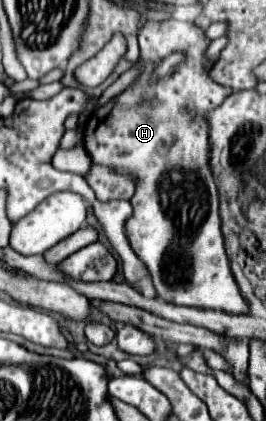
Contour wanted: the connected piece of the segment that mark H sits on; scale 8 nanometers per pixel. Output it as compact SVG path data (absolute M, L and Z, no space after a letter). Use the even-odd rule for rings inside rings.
M176 19L148 21L138 27L138 43L140 61L146 63L144 69L126 91L90 114L90 126L84 127L84 149L96 165L110 167L118 175L130 175L134 179L136 191L130 199L132 215L126 219L126 237L134 253L148 267L158 297L174 305L244 315L248 313L248 303L240 295L238 283L230 271L224 237L220 231L218 193L208 163L210 128L204 118L206 112L219 106L224 97L234 90L210 79L208 71L204 69L204 51L208 47L208 39L204 37L204 31L192 23L182 23ZM176 51L184 53L184 59L176 71L166 77L156 77L154 71L160 61Z

